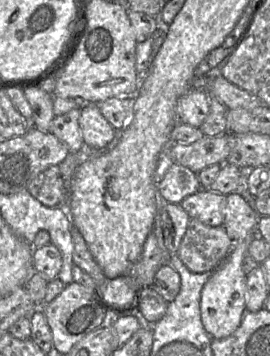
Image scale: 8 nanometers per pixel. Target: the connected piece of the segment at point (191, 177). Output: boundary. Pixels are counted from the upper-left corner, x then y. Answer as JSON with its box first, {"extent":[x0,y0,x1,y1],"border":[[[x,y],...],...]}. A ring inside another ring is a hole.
{"extent":[157,163,201,204],"border":[[[177,163],[165,167],[158,179],[157,189],[165,202],[180,204],[201,188],[198,173]]]}

